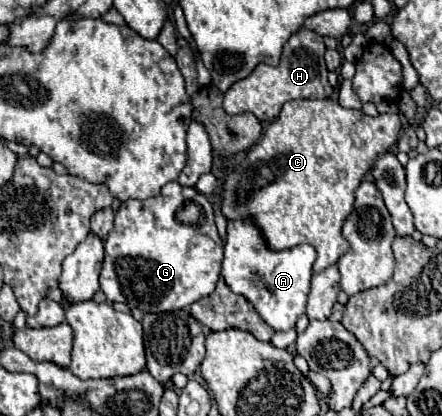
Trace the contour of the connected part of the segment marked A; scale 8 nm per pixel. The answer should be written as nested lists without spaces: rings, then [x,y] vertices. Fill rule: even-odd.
[[[229,221],[223,279],[227,287],[251,301],[255,311],[273,331],[289,331],[305,313],[305,301],[311,281],[311,265],[317,253],[311,245],[297,245],[285,251],[271,251],[253,223]]]

